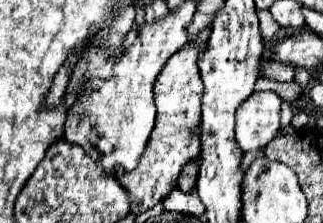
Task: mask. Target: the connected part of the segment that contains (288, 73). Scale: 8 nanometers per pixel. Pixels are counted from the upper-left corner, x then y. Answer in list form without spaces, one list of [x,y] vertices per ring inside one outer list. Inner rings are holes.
[[[263,61],[261,73],[263,73],[263,77],[273,79],[273,81],[293,81],[293,77],[295,77],[295,69],[275,63],[275,61]],[[267,67],[271,67],[271,71],[267,71]]]

